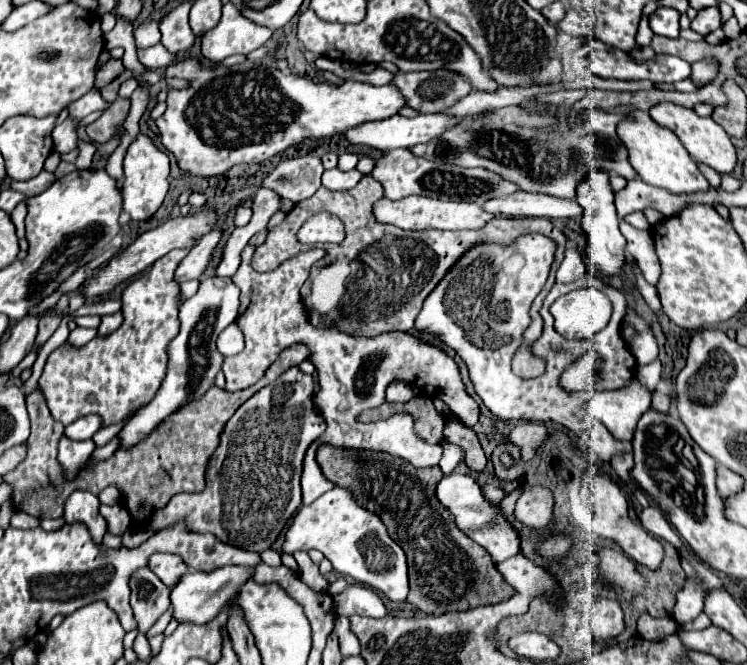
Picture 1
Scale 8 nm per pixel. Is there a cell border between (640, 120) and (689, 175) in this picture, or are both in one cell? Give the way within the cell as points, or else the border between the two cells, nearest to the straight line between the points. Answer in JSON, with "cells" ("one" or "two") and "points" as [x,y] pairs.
{"cells":"one","points":[[661,152]]}

